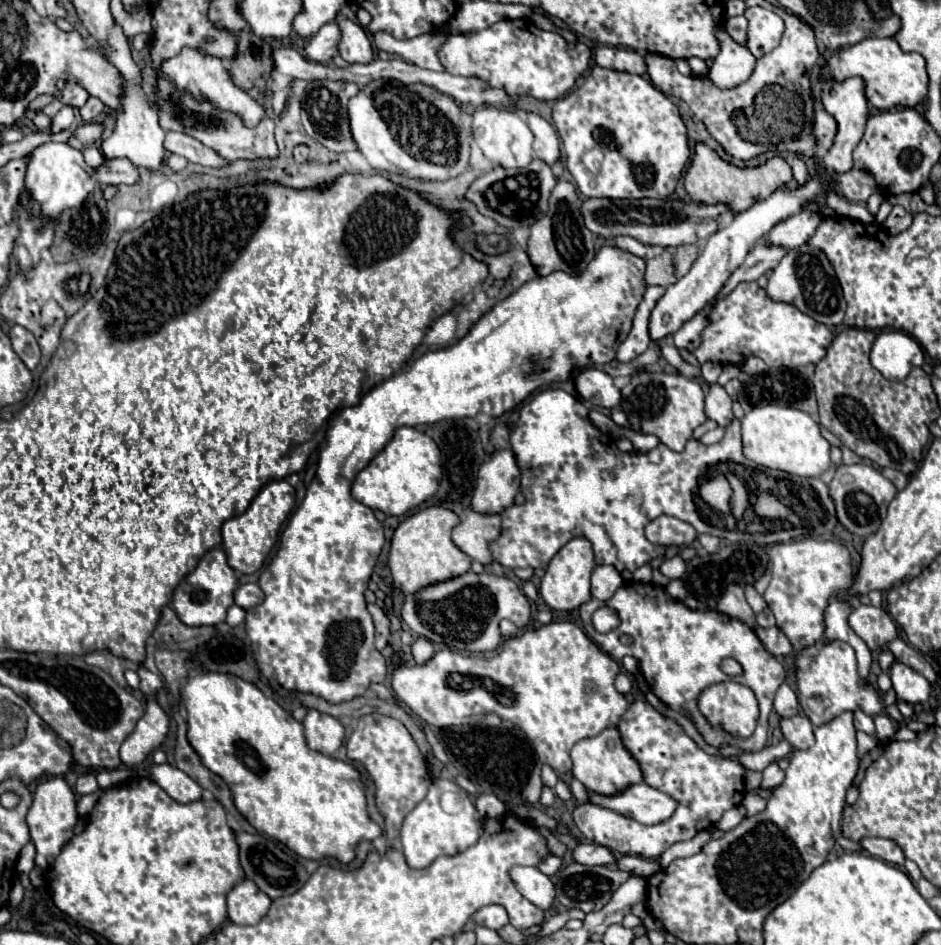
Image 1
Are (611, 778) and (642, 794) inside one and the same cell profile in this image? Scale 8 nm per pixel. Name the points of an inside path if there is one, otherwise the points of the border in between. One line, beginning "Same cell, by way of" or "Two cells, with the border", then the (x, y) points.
Two cells, with the border (588, 790), (600, 793), (600, 795), (615, 795), (616, 793), (620, 793), (620, 791), (626, 789), (628, 785), (643, 782)

